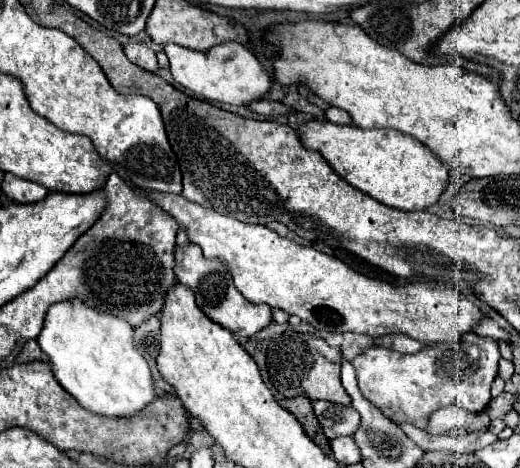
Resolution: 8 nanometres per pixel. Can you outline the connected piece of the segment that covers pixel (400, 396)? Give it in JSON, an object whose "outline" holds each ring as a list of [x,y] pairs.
{"outline":[[[466,334],[458,344],[428,344],[416,354],[400,354],[372,346],[350,364],[356,370],[358,386],[366,398],[394,422],[410,422],[426,430],[430,416],[444,406],[458,406],[468,412],[482,412],[490,398],[490,386],[498,376],[500,350],[492,338]]]}

